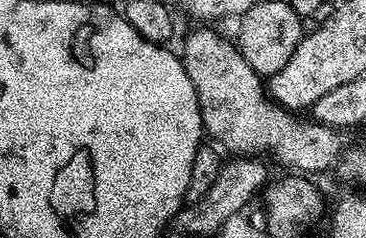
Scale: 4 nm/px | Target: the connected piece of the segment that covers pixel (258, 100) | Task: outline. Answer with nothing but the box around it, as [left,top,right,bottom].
[184,25,347,177]

